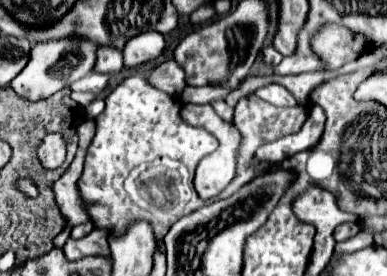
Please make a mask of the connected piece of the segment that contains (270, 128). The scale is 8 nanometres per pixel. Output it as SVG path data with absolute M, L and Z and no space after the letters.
M254 94L242 98L236 104L236 110L234 110L234 126L242 134L238 155L254 155L258 146L262 146L266 142L272 142L272 140L278 140L282 136L298 132L300 126L304 126L306 118L308 118L308 108L300 106L300 104L292 106L292 108L276 108L276 106L260 100L260 98L256 98Z

